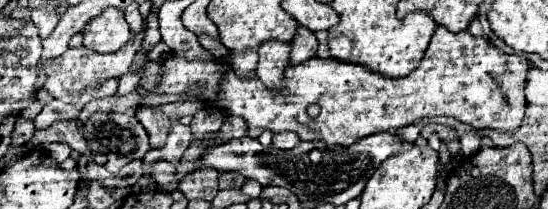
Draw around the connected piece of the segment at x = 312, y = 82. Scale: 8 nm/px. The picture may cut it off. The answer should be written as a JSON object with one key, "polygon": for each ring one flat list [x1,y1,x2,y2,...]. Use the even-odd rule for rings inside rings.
{"polygon":[[438,26,430,46,420,60,420,66,404,76,404,78,388,78,382,74,376,74,368,70,368,66,362,64,346,64,336,58,312,58,302,64,290,64,286,68,286,82,282,92,272,92,264,88,264,84,254,78,254,80,240,80,230,64,220,64,216,62,188,62,178,54,170,54,162,62,162,82,158,86,158,92,166,94,178,94,192,90,192,94,200,94,206,102,214,104,216,108,226,110,232,116,242,116,248,124,248,136,258,138,262,130,272,130,272,132,296,132,302,140,322,140,326,144,340,144,340,146,350,146,356,140,378,134,378,132,394,132,402,126,414,124,420,118,432,118,432,116,452,116,464,124,470,124,476,130,498,130,498,132,516,132,524,120,524,110,526,110,526,96,524,96,524,86,526,86,526,76,532,64,522,58,520,54,504,54,498,50,494,44,490,44,484,36,472,36,468,30,464,32,450,32,444,26],[310,104,320,106,320,114,316,118,310,118,306,114,306,108]]}

